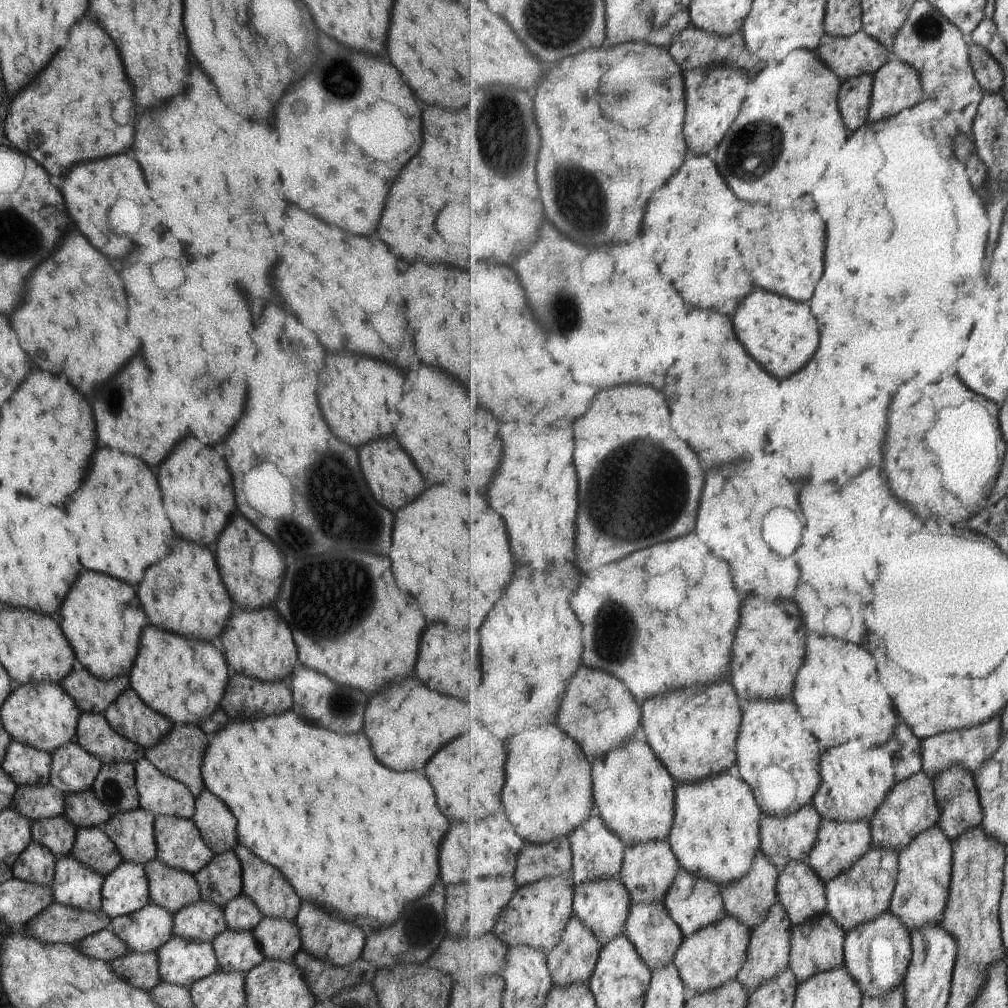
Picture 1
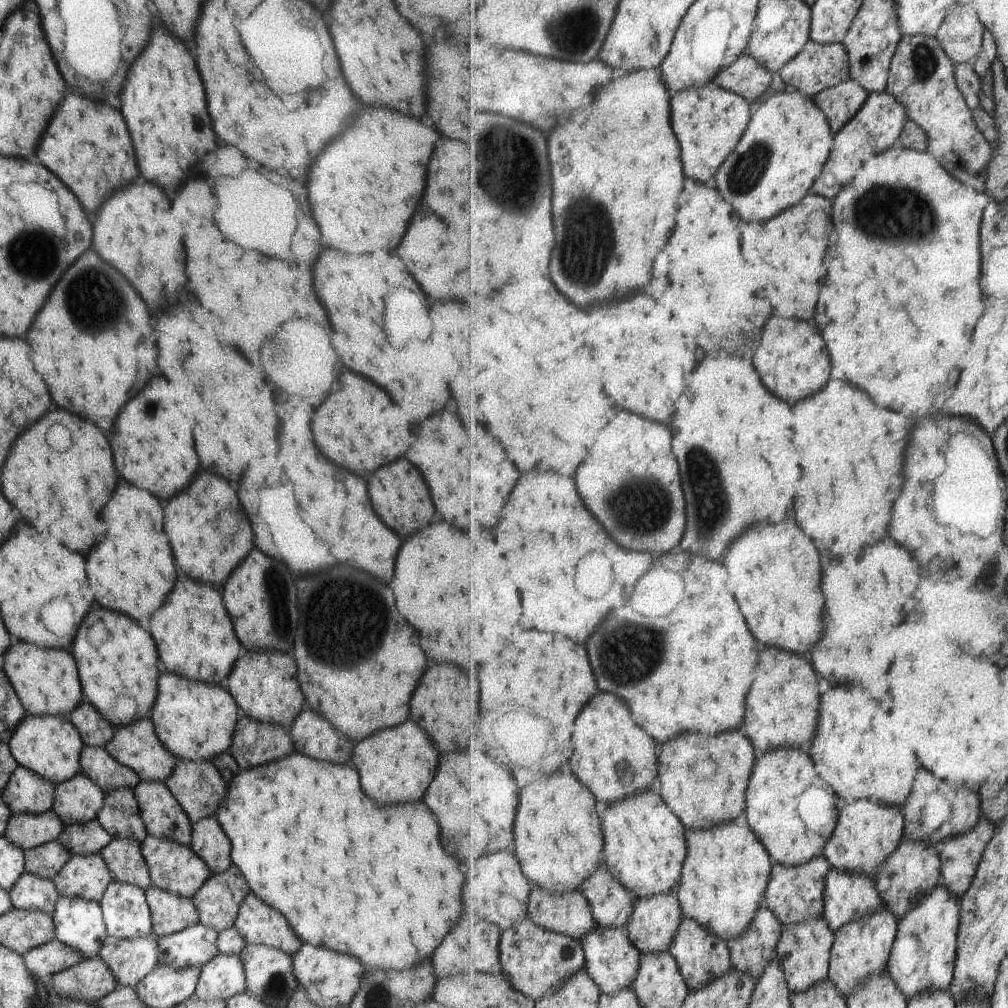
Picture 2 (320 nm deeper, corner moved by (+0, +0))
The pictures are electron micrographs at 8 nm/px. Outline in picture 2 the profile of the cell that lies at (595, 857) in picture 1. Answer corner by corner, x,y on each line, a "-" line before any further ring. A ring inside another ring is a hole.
603,865
581,886
582,893
588,898
596,924
602,929
627,929
632,921
635,898
626,886
614,877
614,874

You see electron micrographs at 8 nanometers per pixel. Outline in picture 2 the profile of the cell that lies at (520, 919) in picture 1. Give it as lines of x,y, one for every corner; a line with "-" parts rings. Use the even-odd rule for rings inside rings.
530,918
502,932
500,957
503,974
509,982
536,1003
543,997
555,994
576,973
586,968
586,956
581,941
545,930

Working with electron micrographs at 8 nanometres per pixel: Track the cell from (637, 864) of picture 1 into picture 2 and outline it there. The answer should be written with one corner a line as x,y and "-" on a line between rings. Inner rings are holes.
677,890
652,897
635,900
632,921
627,928
631,942
643,953
665,953
672,948
677,933
680,932
684,914
677,896

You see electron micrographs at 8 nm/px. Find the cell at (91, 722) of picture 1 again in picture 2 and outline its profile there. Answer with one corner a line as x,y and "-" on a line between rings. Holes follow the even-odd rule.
83,745
79,757
79,772
96,783
103,793
121,787
132,790
140,781
133,770
111,758
103,747

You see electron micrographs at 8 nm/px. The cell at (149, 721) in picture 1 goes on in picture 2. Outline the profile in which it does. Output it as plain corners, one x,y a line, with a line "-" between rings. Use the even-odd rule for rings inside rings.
149,716
139,719
137,722
114,728
110,741
104,744
104,749
119,764
133,770
141,781
163,782
176,765
176,759
155,736
155,729

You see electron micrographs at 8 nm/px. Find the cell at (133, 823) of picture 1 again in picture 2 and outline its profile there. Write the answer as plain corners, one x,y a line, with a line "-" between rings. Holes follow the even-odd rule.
113,837
98,853
105,861
113,879
135,885
143,892
150,886
148,868
138,842

